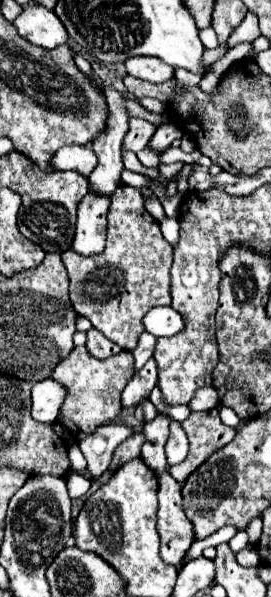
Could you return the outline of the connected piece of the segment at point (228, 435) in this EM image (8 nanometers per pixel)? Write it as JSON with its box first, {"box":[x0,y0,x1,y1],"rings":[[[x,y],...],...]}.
{"box":[168,408,236,484],"rings":[[[218,408],[190,414],[182,422],[182,428],[184,428],[188,440],[190,440],[190,452],[188,452],[184,462],[168,468],[168,472],[180,484],[184,484],[188,480],[188,476],[200,464],[204,464],[216,450],[230,444],[234,440],[234,434],[236,434],[234,428],[222,424],[222,420],[218,416]]]}

